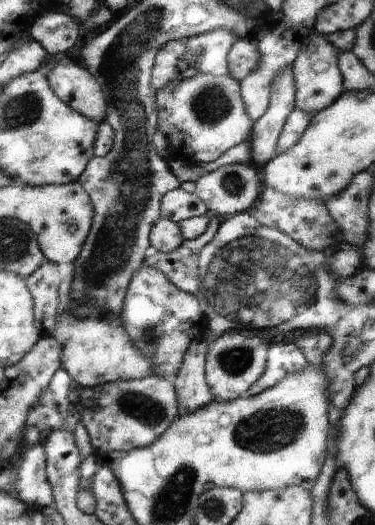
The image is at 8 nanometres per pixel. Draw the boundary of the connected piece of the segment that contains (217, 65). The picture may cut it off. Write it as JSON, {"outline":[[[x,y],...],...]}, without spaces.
{"outline":[[[212,31],[189,37],[186,60],[195,66],[197,73],[229,76],[229,51],[238,39],[231,32]]]}

